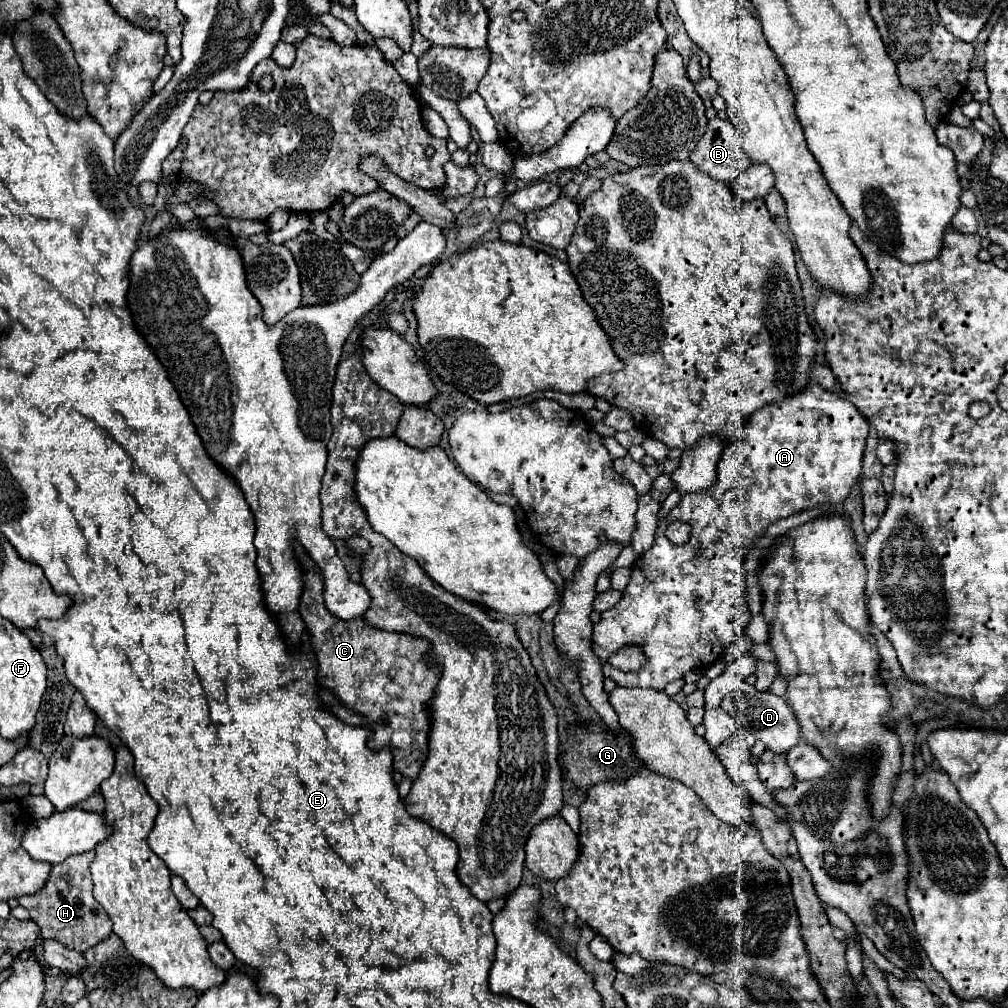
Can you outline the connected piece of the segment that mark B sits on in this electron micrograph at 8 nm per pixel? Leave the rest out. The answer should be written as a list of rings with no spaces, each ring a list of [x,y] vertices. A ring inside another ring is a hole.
[[[715,117],[709,121],[705,135],[691,153],[691,161],[701,171],[723,183],[733,183],[739,173],[751,165],[747,153],[737,143],[733,133],[735,127],[731,123],[721,123],[721,119]]]

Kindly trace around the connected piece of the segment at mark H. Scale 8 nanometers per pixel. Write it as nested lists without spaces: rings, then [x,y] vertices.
[[[95,851],[67,857],[63,863],[53,867],[47,885],[39,893],[19,899],[19,903],[31,913],[31,919],[39,925],[43,939],[55,939],[67,949],[75,949],[79,953],[85,953],[111,935],[111,919],[107,919],[107,913],[93,897],[93,883],[89,873],[93,859]]]

